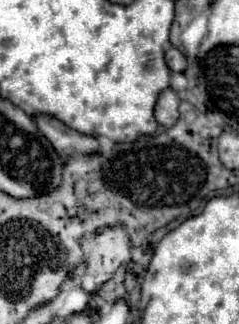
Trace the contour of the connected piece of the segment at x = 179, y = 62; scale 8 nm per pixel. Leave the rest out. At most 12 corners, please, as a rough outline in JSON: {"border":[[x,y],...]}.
{"border":[[167,48],[167,66],[173,72],[187,68],[187,58],[179,48]]}

